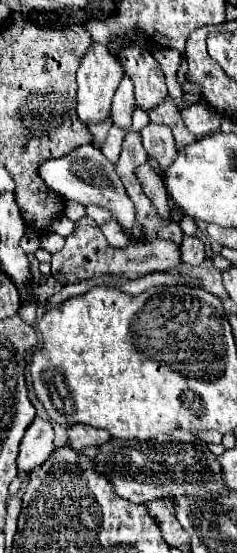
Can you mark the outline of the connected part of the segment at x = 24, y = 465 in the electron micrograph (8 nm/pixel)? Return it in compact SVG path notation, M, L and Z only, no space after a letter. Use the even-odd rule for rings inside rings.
M36 417L24 433L18 455L18 471L28 473L36 465L42 465L42 461L46 461L46 457L54 451L52 441L54 441L52 423Z

